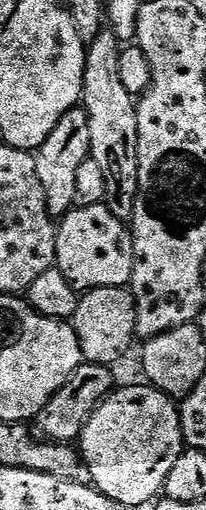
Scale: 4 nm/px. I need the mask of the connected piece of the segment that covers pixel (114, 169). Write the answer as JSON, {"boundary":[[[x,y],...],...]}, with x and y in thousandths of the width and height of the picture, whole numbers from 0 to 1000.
{"boundary":[[[534,55],[490,57],[417,96],[393,204],[427,224],[442,253],[437,312],[495,329],[500,349],[515,351],[515,400],[568,427],[621,433],[646,425],[650,392],[670,380],[670,224],[655,192],[592,161],[587,104],[587,84],[553,61]]]}

